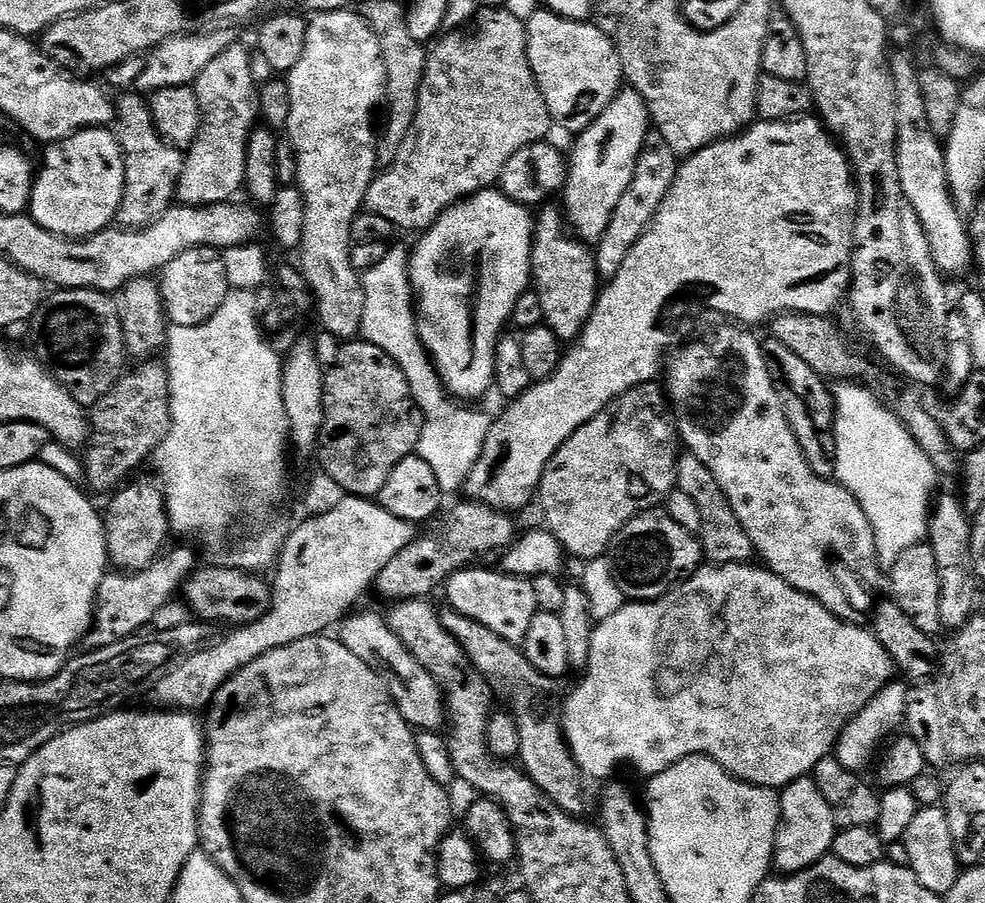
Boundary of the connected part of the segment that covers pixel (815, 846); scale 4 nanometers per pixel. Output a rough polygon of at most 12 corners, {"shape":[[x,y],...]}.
{"shape":[[811,775],[779,793],[774,868],[801,872],[831,853],[834,810]]}

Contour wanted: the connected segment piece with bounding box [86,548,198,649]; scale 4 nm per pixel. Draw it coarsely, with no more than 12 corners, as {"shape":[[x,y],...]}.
{"shape":[[188,548],[98,586],[89,649],[143,633],[196,571]]}

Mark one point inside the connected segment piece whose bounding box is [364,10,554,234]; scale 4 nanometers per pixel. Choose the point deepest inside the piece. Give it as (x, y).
(479, 103)

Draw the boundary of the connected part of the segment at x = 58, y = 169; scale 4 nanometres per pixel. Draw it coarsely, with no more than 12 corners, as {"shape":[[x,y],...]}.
{"shape":[[83,128],[44,151],[30,215],[87,238],[120,215],[115,131]]}

